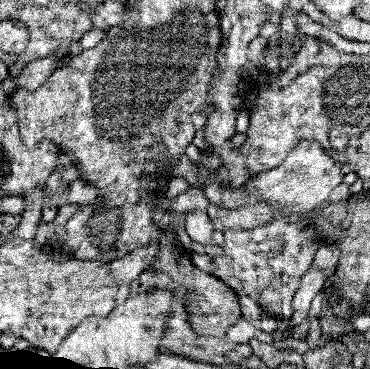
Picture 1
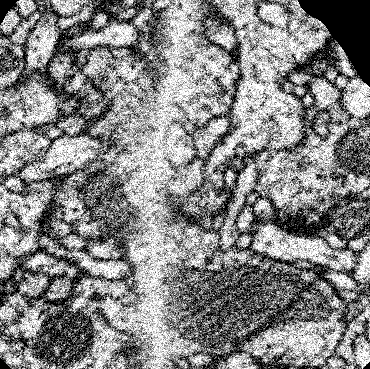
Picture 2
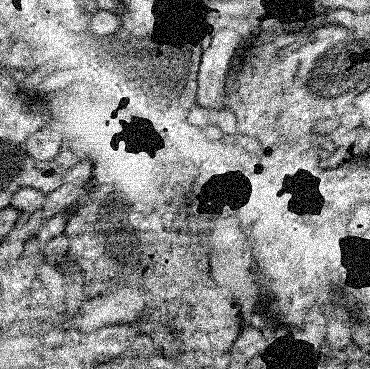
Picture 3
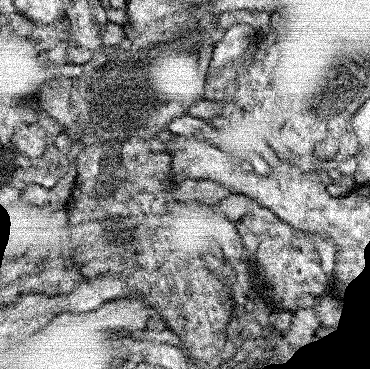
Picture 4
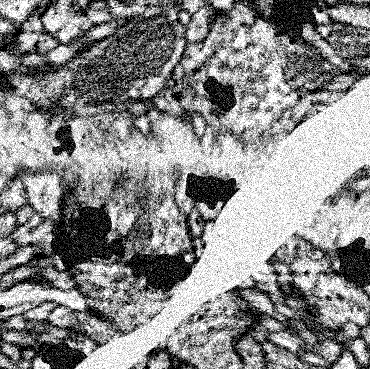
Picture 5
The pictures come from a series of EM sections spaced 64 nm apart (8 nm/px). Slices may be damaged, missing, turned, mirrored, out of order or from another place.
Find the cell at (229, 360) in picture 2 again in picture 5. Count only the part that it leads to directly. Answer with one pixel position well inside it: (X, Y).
(98, 12)

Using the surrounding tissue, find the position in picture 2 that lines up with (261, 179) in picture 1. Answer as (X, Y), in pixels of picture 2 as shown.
(249, 149)

